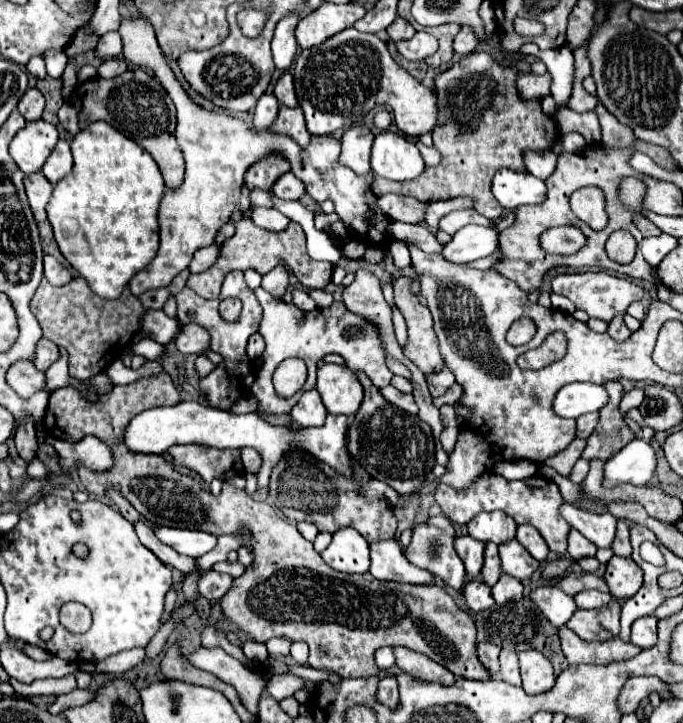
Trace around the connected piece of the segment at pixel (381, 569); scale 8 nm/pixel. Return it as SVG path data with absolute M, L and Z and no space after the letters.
M396 537L394 539L380 539L378 543L370 543L370 561L372 561L370 563L370 573L372 573L372 577L376 577L380 581L402 581L402 583L416 583L416 585L418 583L428 585L428 583L434 581L428 571L424 571L420 567L414 567L406 559L406 555L404 555Z

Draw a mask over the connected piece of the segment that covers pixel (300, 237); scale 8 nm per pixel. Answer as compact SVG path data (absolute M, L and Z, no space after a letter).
M242 219L242 221L236 223L234 237L224 241L216 265L212 265L204 273L190 275L188 287L194 289L198 295L202 295L206 299L214 299L214 297L220 295L220 285L222 285L222 279L224 279L226 273L254 269L260 275L266 275L268 271L272 271L280 263L286 265L298 277L298 281L308 289L324 289L330 283L332 265L326 263L326 261L312 261L308 257L308 253L306 253L306 235L304 235L304 231L302 231L302 227L298 223L290 223L288 229L274 233L274 231L266 231L262 227L256 227L250 219Z

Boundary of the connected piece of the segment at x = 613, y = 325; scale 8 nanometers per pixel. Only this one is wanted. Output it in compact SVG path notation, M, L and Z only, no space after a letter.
M616 315L616 317L610 321L608 335L610 335L612 339L616 339L616 341L622 341L622 339L628 339L628 337L630 337L628 327L624 325L624 315Z

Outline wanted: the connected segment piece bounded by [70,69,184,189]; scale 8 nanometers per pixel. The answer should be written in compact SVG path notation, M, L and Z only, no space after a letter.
M144 69L126 71L114 79L94 77L90 81L84 81L70 93L70 105L74 105L74 109L78 111L80 129L84 129L92 121L106 121L154 157L168 189L174 189L182 183L184 157L174 137L176 109L172 99L162 91L158 83L152 81L152 75L148 75Z

